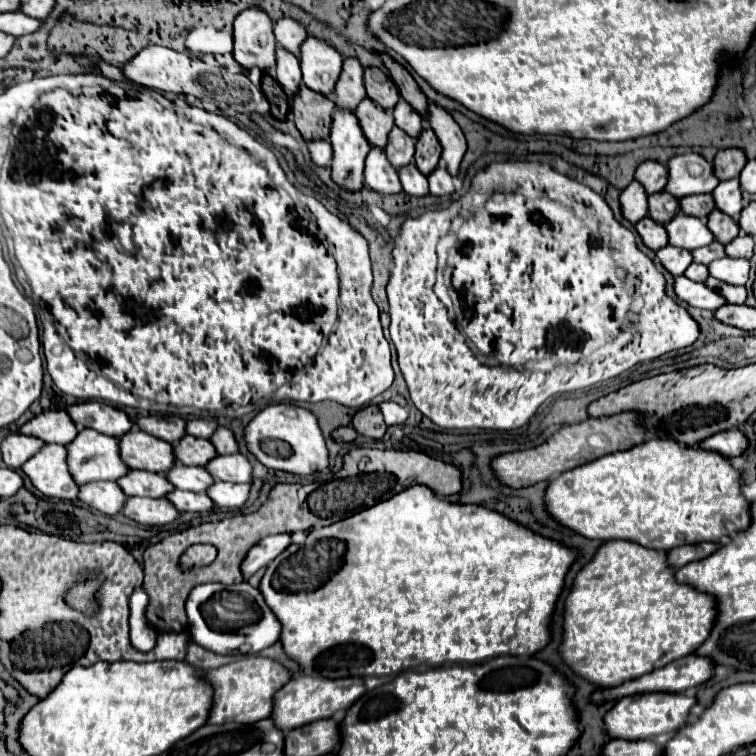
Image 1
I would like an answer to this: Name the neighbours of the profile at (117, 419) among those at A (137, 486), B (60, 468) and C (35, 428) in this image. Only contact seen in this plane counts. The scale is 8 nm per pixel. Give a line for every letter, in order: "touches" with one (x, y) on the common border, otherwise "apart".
A: apart
B: apart
C: touches (71, 419)

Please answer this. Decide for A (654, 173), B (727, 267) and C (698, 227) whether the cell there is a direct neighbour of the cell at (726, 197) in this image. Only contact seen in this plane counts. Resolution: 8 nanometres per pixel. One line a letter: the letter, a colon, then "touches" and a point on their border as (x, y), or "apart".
A: apart
B: apart
C: apart

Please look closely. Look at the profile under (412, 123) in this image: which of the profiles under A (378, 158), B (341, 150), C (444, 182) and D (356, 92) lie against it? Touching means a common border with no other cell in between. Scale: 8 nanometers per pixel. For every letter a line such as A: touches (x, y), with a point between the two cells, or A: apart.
A: apart
B: apart
C: apart
D: apart

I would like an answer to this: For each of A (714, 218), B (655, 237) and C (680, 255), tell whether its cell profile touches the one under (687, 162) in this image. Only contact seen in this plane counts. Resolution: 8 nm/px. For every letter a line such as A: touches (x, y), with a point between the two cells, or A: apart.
A: apart
B: apart
C: apart

